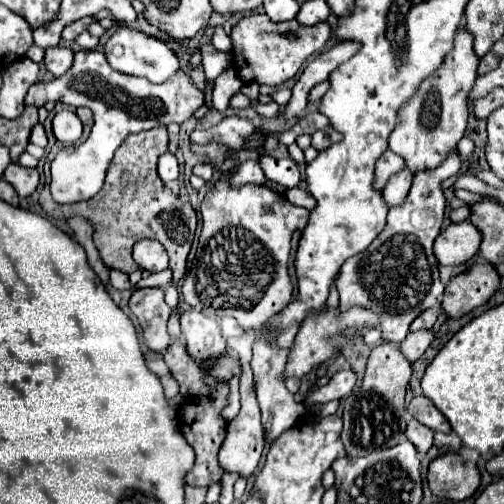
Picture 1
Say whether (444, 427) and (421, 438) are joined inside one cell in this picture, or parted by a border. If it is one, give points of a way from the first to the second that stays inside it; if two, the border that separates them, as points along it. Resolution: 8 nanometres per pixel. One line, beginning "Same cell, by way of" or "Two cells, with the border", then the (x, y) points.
Two cells, with the border (407, 417), (417, 419), (417, 421), (420, 421), (434, 432)

